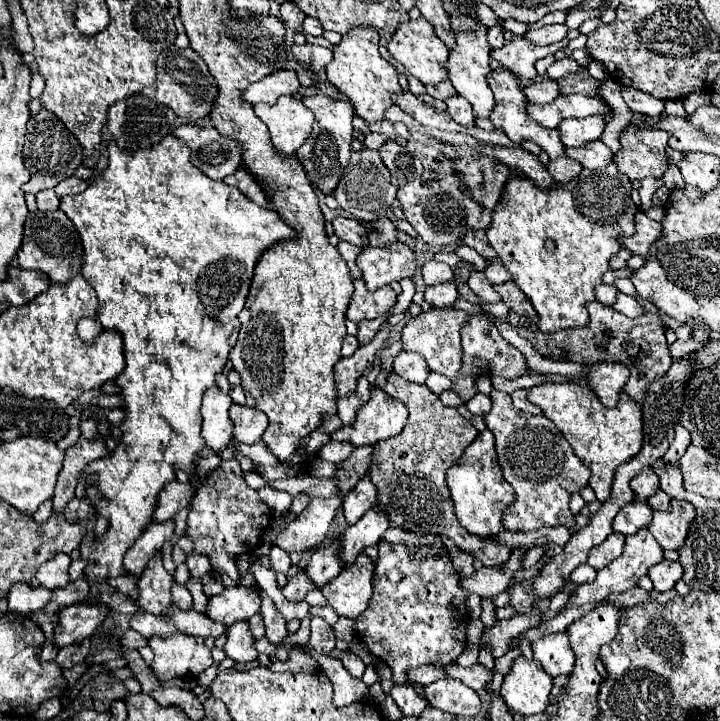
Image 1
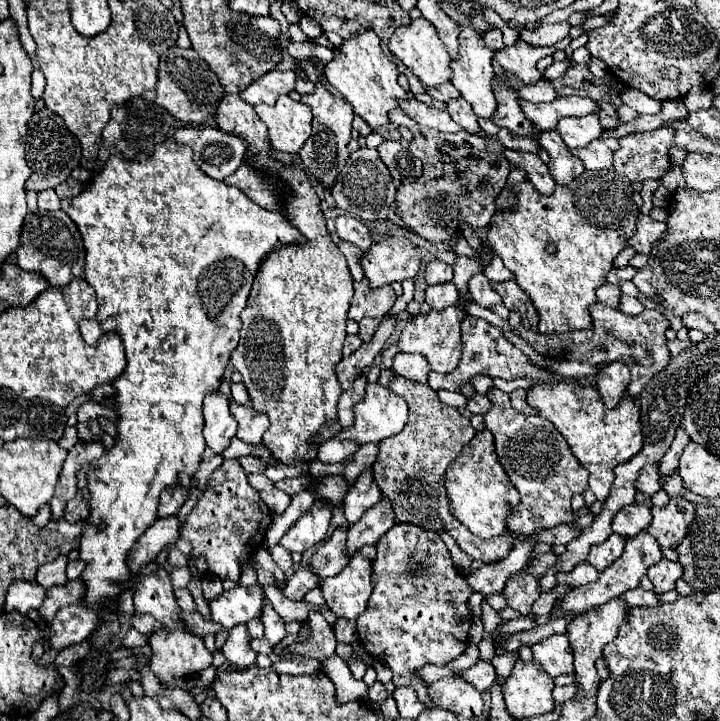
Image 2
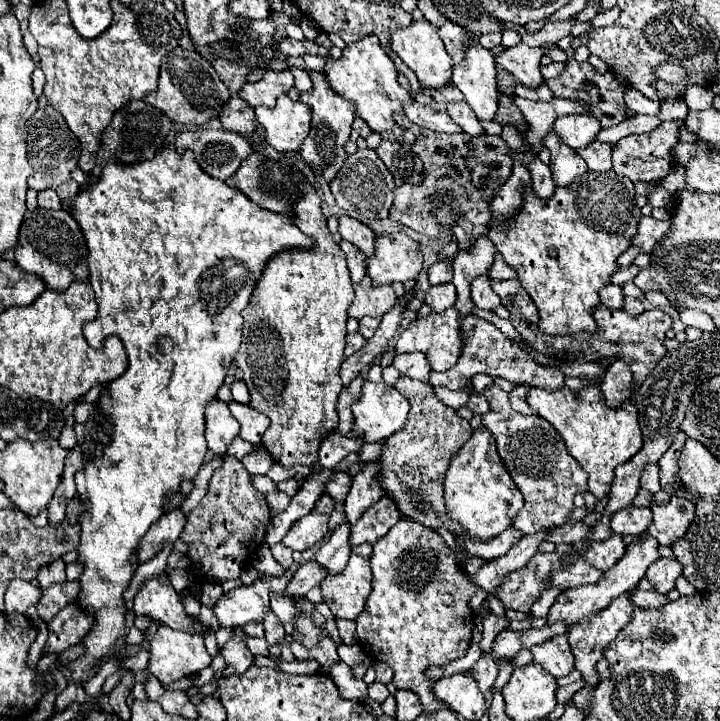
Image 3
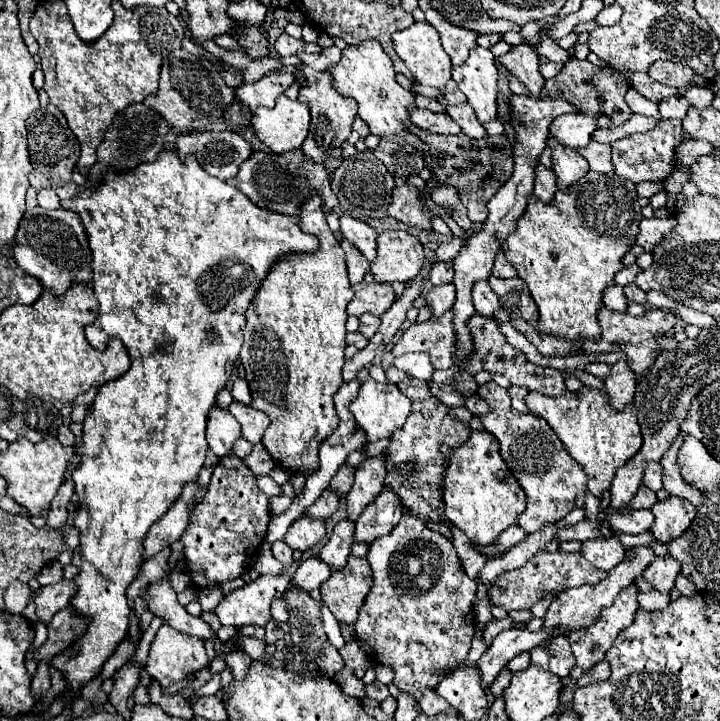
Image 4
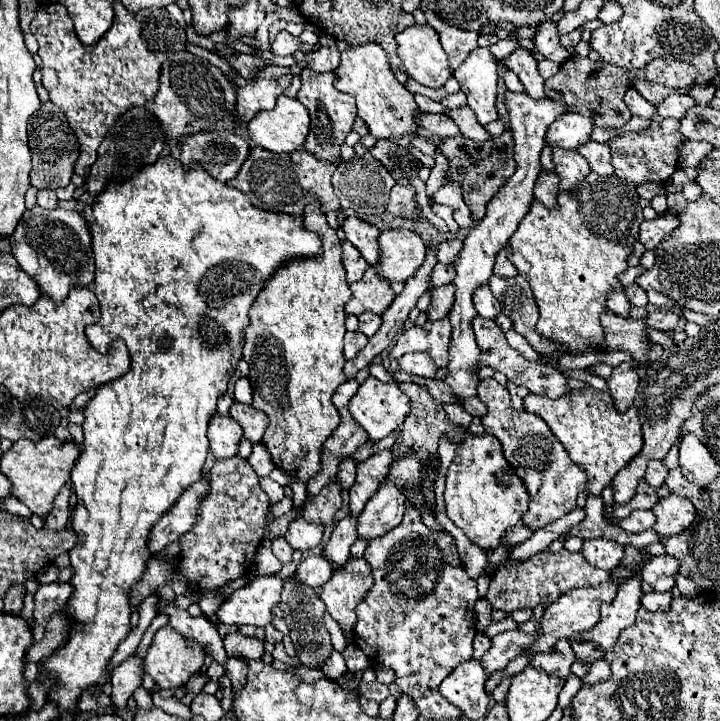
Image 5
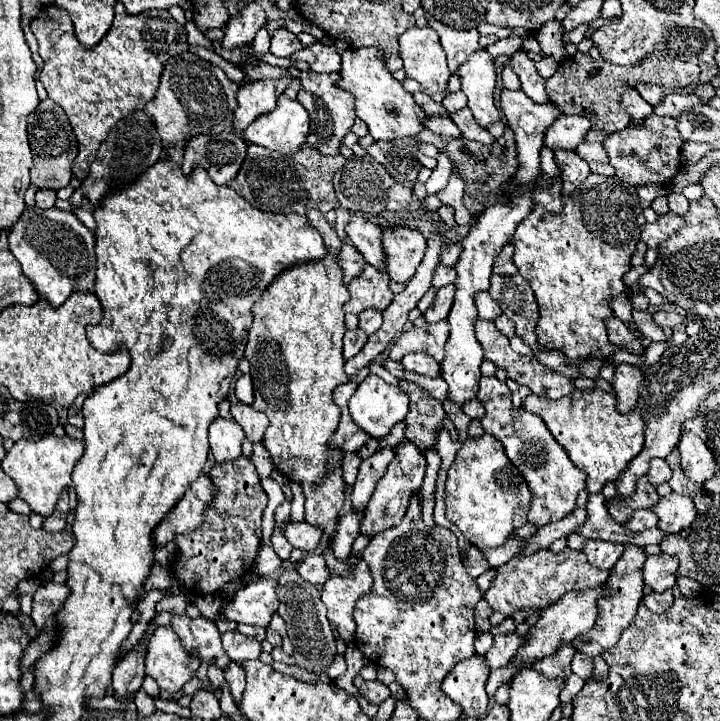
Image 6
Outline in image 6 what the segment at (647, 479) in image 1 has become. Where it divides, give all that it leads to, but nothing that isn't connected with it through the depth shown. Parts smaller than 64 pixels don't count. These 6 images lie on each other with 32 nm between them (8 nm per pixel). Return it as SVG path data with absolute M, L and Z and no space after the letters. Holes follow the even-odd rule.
M654 458L654 460L650 462L648 480L650 480L654 486L658 486L660 482L668 482L670 478L672 478L672 470L670 470L670 466L666 464L666 460L664 460L664 458Z

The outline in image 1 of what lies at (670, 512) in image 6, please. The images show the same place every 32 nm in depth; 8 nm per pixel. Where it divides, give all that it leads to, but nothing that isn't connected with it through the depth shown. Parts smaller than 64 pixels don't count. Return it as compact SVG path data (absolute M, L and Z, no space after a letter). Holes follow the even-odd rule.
M672 500L668 512L654 510L654 518L648 530L662 548L678 550L680 544L684 544L684 538L688 534L688 528L694 516L696 516L696 510L690 502Z

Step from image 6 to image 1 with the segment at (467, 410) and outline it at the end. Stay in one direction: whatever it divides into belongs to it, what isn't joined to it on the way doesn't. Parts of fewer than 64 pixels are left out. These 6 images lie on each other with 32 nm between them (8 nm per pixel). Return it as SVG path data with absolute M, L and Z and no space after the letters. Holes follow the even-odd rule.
M476 394L472 400L466 402L466 408L472 412L472 414L486 414L490 410L490 398L486 394Z

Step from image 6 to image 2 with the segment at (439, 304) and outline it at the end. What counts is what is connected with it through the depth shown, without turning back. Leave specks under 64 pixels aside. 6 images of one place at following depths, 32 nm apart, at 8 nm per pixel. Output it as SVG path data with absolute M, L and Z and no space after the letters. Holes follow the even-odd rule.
M452 282L446 284L438 284L438 286L428 286L426 290L426 302L434 308L434 310L444 310L448 306L454 306L458 302L458 292L456 286Z

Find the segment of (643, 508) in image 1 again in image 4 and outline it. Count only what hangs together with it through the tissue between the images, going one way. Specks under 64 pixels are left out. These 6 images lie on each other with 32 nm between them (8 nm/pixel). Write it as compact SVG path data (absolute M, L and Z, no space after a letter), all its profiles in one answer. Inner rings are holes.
M632 510L630 514L616 514L616 512L610 514L608 512L606 520L614 530L628 532L628 534L642 534L650 530L650 526L654 524L654 514L650 510Z

